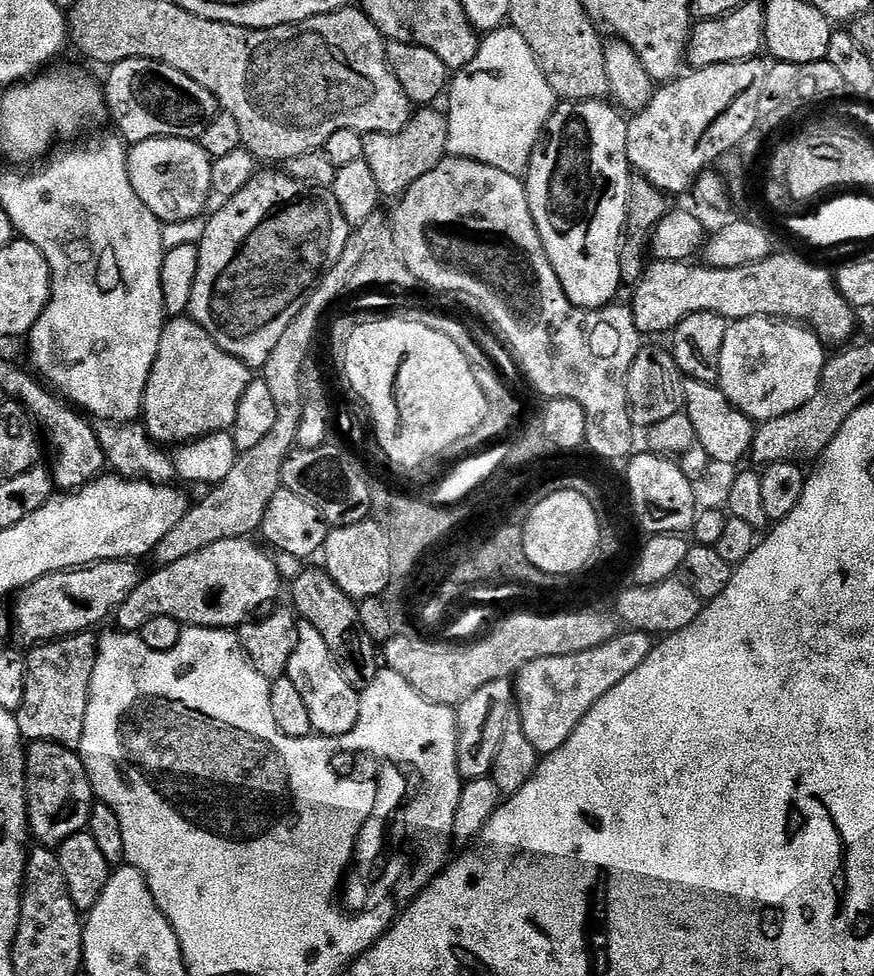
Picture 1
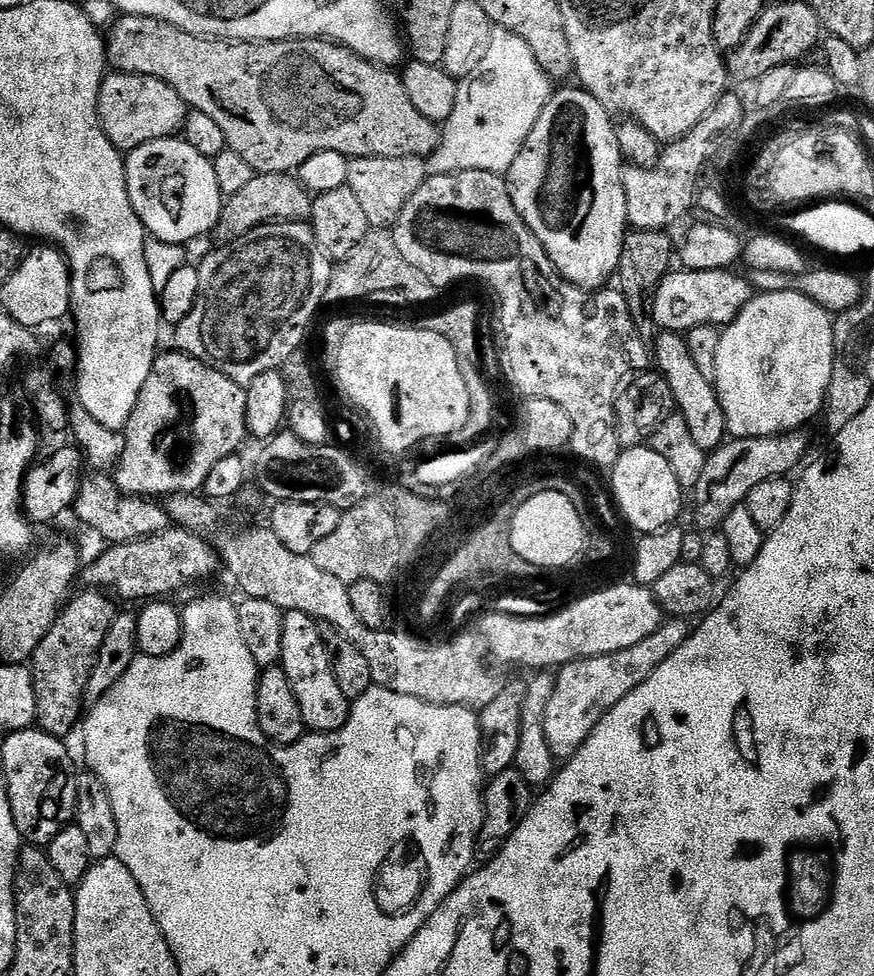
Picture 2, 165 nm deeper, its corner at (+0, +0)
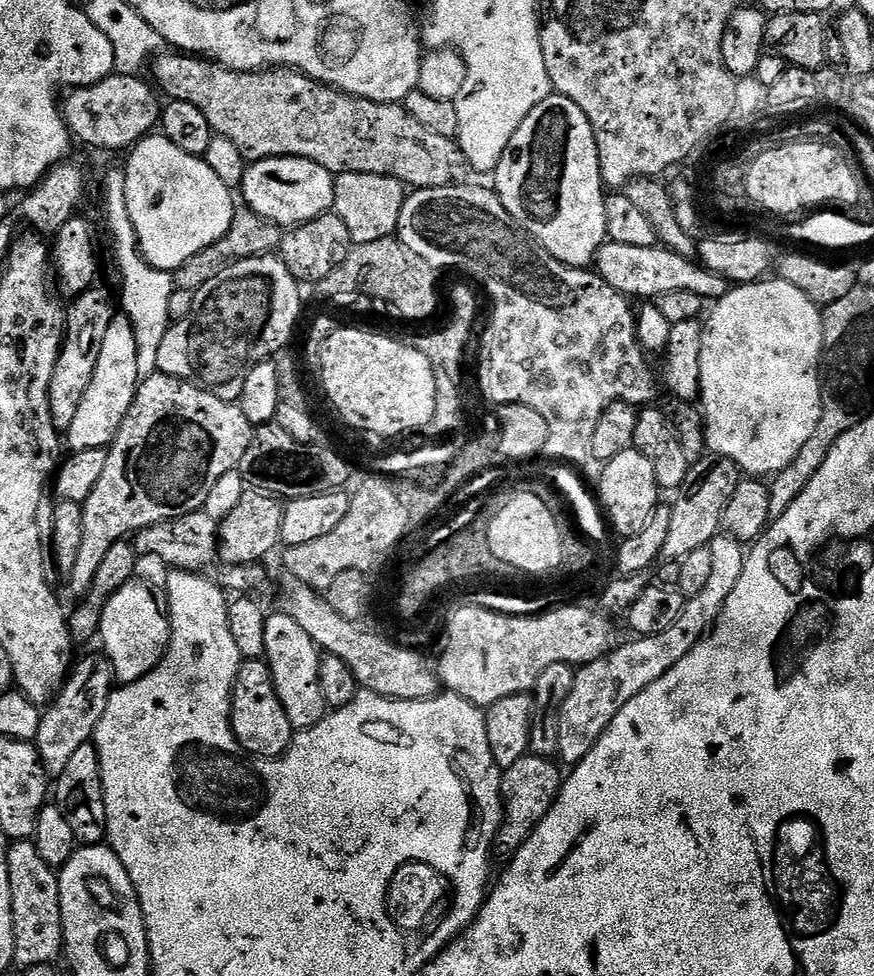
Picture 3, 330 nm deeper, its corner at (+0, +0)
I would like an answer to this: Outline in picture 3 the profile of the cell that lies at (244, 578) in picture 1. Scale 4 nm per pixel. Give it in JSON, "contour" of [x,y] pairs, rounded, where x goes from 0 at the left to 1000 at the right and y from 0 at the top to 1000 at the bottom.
{"contour":[[[121,671],[101,672],[90,680],[92,677],[81,685],[69,712],[49,726],[39,759],[50,787],[59,797],[69,795],[82,774],[109,755],[112,740],[117,740],[117,732],[121,732],[124,716],[134,700],[132,686]]]}

